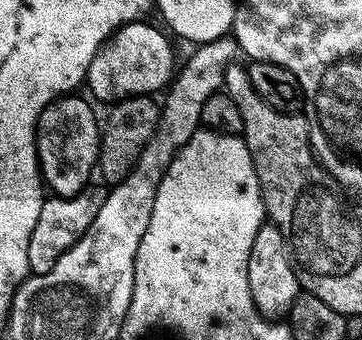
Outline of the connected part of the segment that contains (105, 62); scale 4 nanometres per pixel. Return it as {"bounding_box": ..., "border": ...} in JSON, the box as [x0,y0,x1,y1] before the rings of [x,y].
{"bounding_box":[84,19,176,103],"border":[[[139,19],[123,25],[110,34],[96,51],[84,82],[85,88],[90,88],[89,96],[95,102],[117,103],[126,97],[154,95],[157,94],[157,89],[162,91],[169,86],[176,72],[174,49],[170,46],[171,38],[161,28],[158,30],[156,26],[145,25],[146,23],[145,20]]]}

